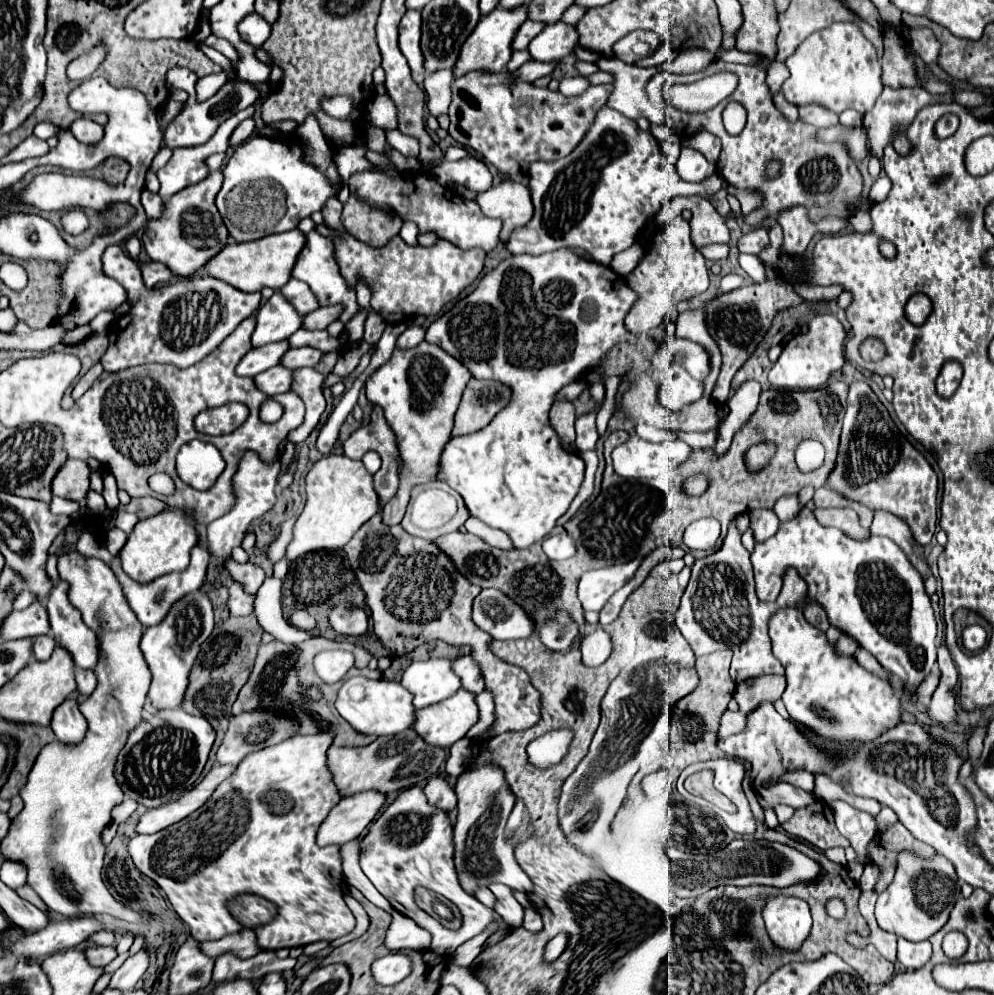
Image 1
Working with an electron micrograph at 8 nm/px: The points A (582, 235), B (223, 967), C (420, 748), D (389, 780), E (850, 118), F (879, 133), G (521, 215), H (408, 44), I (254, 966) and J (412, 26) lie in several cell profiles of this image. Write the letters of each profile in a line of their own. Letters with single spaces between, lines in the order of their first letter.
A
B I
C D
E
F
G
H J

